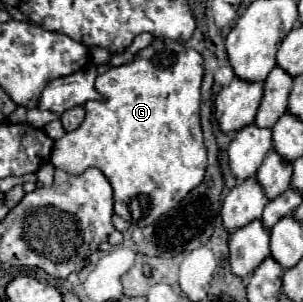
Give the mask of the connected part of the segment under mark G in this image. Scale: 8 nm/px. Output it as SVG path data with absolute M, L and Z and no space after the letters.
M155 39L149 47L141 49L133 63L131 65L121 65L121 67L113 67L109 69L107 73L99 75L97 81L95 81L95 87L101 95L105 95L105 101L87 101L85 103L85 121L71 133L65 133L63 139L57 139L55 143L55 151L51 153L51 163L61 169L61 171L67 171L71 175L79 175L83 173L83 169L89 169L89 167L97 167L99 171L103 171L103 175L109 179L113 191L115 191L115 213L119 217L123 217L127 223L131 225L137 225L137 227L147 227L151 223L155 223L161 215L169 213L175 205L179 205L181 199L187 197L187 193L191 189L195 189L203 177L205 177L205 167L207 167L207 149L205 149L205 143L203 143L203 131L201 131L201 123L199 123L199 107L201 107L201 81L203 81L203 57L195 51L195 49L189 49L181 43L173 43L169 39Z

